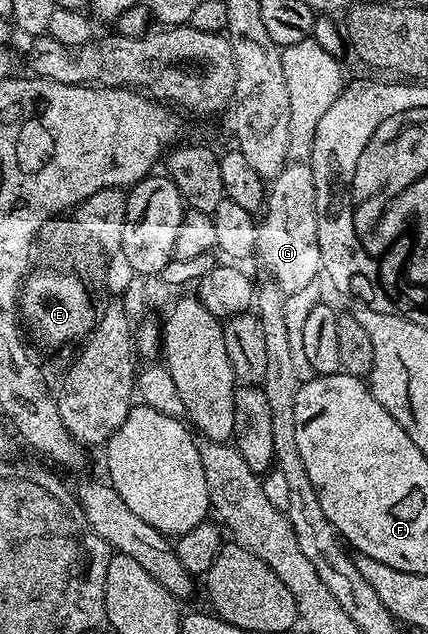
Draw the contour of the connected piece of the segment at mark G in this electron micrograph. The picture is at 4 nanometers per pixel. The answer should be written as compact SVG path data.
M288 163L280 174L272 179L265 199L264 218L259 222L257 259L285 294L299 292L314 285L322 271L320 241L317 240L316 189L308 163Z

